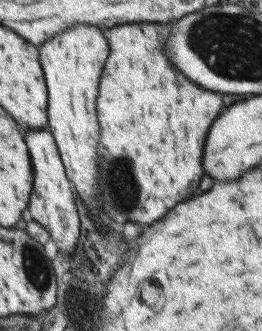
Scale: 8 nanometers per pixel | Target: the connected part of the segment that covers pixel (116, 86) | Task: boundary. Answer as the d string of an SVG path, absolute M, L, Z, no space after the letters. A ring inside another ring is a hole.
M140 22L116 25L103 29L103 35L107 38L109 52L99 77L95 101L100 127L100 179L97 182L101 210L108 219L115 221L118 228L128 221L150 225L196 191L202 177L202 145L210 121L214 121L222 109L222 95L204 91L172 67L164 55L164 43L170 35L168 24Z

